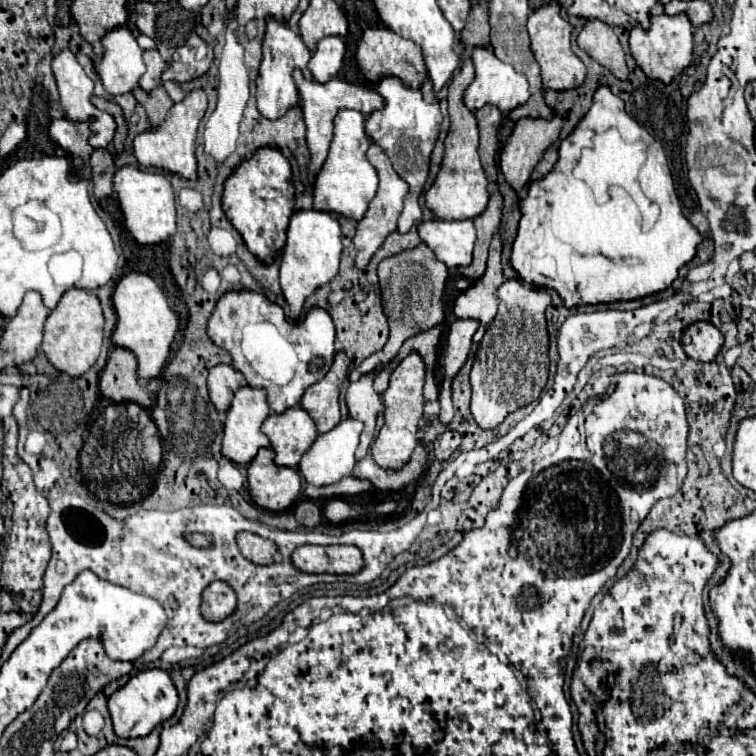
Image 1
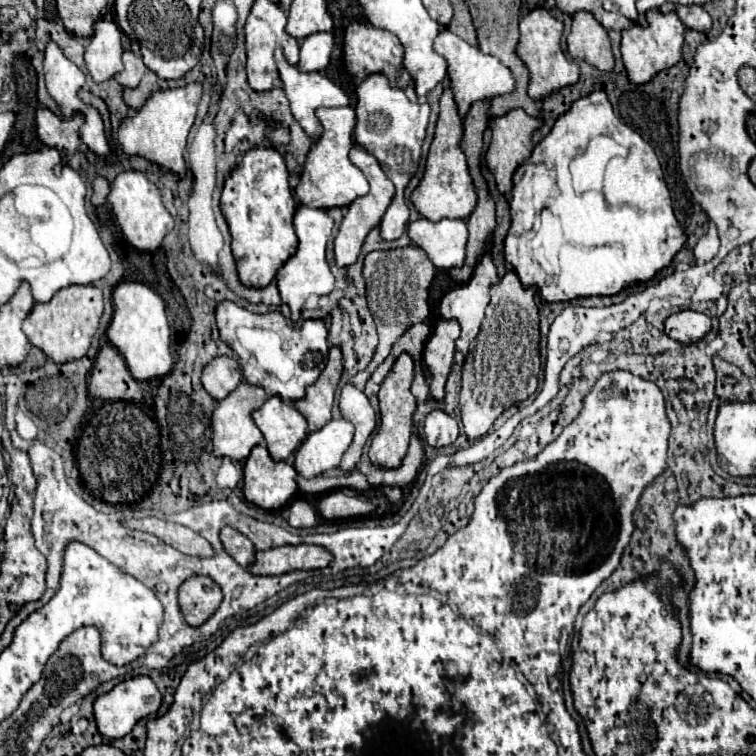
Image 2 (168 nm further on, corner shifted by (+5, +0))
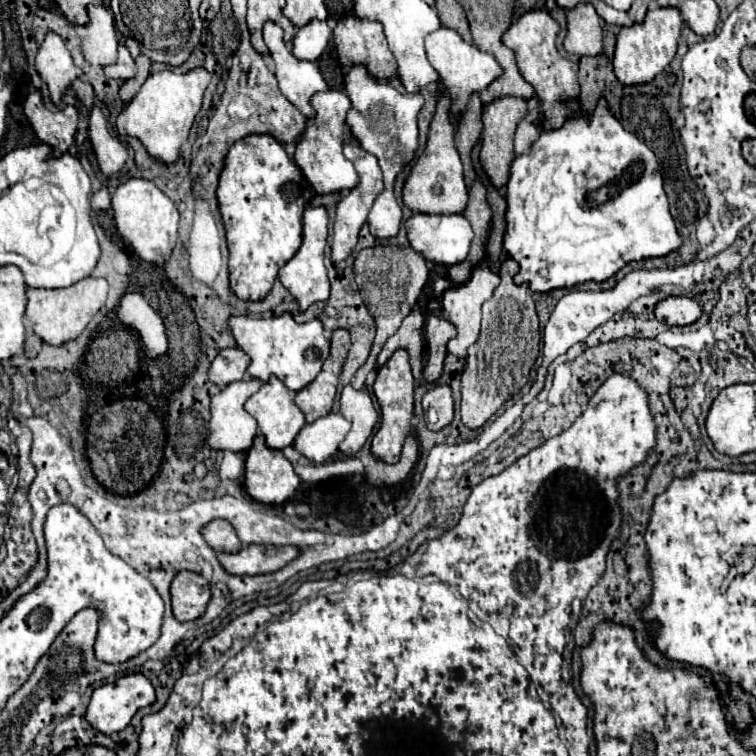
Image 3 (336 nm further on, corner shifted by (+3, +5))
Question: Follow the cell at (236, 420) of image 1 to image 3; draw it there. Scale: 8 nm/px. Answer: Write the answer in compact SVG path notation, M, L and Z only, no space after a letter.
M250 379L250 381L234 381L228 387L224 387L220 393L216 393L212 397L210 403L210 411L212 411L212 419L210 419L208 444L214 450L230 450L234 452L248 451L252 445L252 439L258 431L256 419L244 409L246 399L256 393L260 389L262 381L260 379Z

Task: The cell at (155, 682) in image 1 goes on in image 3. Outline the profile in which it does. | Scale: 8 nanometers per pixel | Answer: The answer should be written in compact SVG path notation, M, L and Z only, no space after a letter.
M132 673L132 675L124 675L120 677L116 683L110 683L110 685L102 685L98 689L94 689L92 693L92 699L88 703L88 709L86 709L86 721L98 729L100 733L104 735L112 735L112 733L118 733L122 731L130 719L134 717L134 713L142 707L148 707L152 705L156 699L154 695L154 687L152 683L142 675L142 673Z

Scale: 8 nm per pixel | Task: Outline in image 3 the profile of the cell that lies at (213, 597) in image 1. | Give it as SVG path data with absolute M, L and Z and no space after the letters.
M178 571L170 585L172 613L178 621L198 619L210 601L208 581L192 571Z

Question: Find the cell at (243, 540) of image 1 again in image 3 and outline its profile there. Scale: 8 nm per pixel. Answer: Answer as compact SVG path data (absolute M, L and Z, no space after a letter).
M214 519L202 529L202 537L214 551L222 553L238 553L242 547L238 541L238 535L234 533L234 527L224 519Z

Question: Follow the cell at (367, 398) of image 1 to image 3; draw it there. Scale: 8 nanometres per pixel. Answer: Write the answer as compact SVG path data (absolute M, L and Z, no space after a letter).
M346 385L340 395L340 413L352 423L350 433L340 443L344 455L354 455L370 437L374 425L378 423L378 413L366 389L356 391L352 385Z

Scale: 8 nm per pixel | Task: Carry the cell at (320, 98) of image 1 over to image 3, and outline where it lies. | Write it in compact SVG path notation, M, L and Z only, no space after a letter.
M268 21L268 23L264 25L264 41L266 41L268 51L270 51L270 57L272 57L274 65L276 65L274 75L276 75L276 79L278 79L278 87L280 87L282 95L284 95L304 117L308 117L308 119L314 117L314 109L312 109L312 105L310 105L310 97L312 97L314 93L318 93L318 91L326 91L326 89L328 89L324 77L320 75L320 69L318 69L314 63L310 63L310 61L296 59L296 57L292 55L292 51L286 47L286 43L282 41L282 29L280 29L276 23L272 23L272 21Z

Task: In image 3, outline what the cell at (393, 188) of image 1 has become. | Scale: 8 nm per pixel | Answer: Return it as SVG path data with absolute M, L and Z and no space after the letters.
M348 143L348 145L344 145L344 157L354 163L354 167L360 175L360 183L354 189L350 189L348 195L342 197L336 205L336 219L334 219L334 233L332 233L332 261L334 263L346 259L352 253L352 249L358 241L360 227L366 223L370 205L374 203L374 197L382 191L382 171L378 167L378 159L372 153L364 151L360 145Z

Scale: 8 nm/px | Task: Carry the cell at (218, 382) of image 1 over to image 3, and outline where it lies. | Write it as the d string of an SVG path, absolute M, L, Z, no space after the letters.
M238 347L222 349L210 365L210 381L214 381L220 389L224 389L226 385L240 381L244 377L248 363L250 357L242 349Z

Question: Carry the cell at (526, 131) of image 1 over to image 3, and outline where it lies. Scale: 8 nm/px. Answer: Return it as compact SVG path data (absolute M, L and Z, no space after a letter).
M500 97L494 99L492 103L484 105L482 111L482 149L480 149L480 163L486 171L486 175L490 177L494 187L502 187L506 185L508 177L510 177L510 165L514 161L514 131L518 121L526 115L526 101L520 97Z

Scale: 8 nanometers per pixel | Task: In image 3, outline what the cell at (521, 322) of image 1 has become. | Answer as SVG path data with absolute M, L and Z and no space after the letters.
M506 259L500 267L500 285L484 303L482 331L478 341L468 349L468 363L462 373L462 423L470 429L482 427L512 395L526 383L528 373L540 353L538 315L532 293L526 285L514 285L512 277L518 273L518 263Z

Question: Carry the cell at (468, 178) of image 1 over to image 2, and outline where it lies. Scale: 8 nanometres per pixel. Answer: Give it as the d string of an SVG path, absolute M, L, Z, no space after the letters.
M446 86L440 98L440 116L438 116L438 124L436 124L436 136L434 142L430 146L430 154L426 160L426 172L422 182L418 184L418 188L412 192L410 200L416 206L416 210L428 218L428 220L449 219L466 219L472 210L476 208L476 190L474 190L474 182L466 164L466 154L460 146L464 136L464 128L462 128L462 118L458 114L456 102L452 98L452 90Z

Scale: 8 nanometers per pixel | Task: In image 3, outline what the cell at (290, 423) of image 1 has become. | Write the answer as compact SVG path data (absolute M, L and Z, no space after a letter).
M270 377L248 401L246 401L246 411L258 421L258 429L264 435L266 443L272 449L284 449L288 445L292 445L294 437L298 435L298 431L302 429L304 415L302 411L294 405L292 401L292 393L290 389L286 389L286 385L278 379L278 377Z

